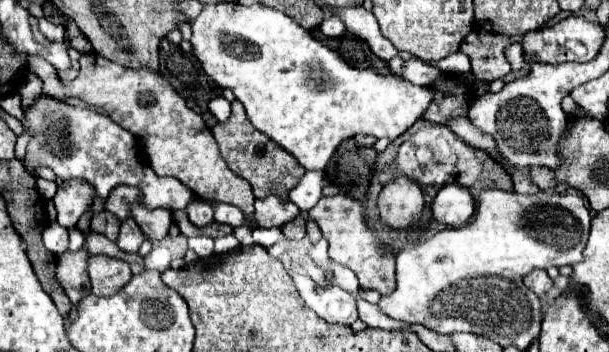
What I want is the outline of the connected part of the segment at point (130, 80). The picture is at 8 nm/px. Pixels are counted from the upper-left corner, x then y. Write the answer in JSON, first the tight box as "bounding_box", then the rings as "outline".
{"bounding_box":[33,52,255,216],"outline":[[[95,52],[81,54],[79,62],[79,76],[71,82],[63,82],[45,60],[33,60],[33,70],[43,80],[43,92],[61,100],[77,96],[85,104],[105,110],[121,128],[133,132],[133,136],[139,138],[141,154],[157,176],[177,178],[199,200],[233,204],[243,210],[245,216],[253,214],[255,196],[251,186],[229,170],[203,118],[187,108],[185,100],[173,90],[171,84],[165,82],[159,72],[149,68],[125,68],[117,62],[105,60]]]}

